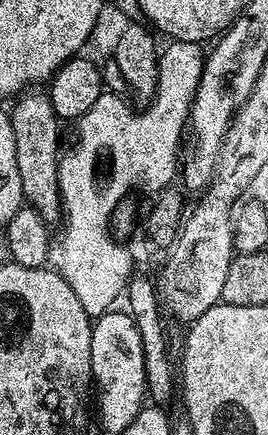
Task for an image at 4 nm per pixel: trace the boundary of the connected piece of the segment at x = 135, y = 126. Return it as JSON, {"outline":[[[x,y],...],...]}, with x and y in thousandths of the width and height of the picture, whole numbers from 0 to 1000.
{"outline":[[[642,92],[593,122],[578,216],[560,225],[560,244],[515,262],[470,239],[444,214],[392,207],[366,221],[336,253],[299,276],[328,276],[328,294],[358,294],[373,313],[373,338],[403,354],[425,354],[418,382],[396,407],[377,411],[373,432],[433,441],[444,462],[478,444],[485,428],[507,425],[537,400],[537,418],[571,441],[623,434],[672,386],[672,326],[679,299],[713,274],[720,230],[735,221],[739,191],[761,159],[765,108],[750,99]]]}

